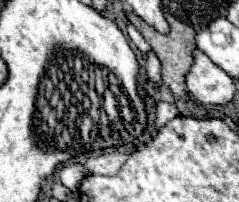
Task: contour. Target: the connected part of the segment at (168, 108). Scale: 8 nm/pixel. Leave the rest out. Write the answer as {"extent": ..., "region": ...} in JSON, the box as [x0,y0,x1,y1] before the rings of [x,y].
{"extent":[151,102,179,138],"region":[[[159,102],[156,108],[155,127],[151,131],[151,138],[156,135],[158,131],[169,121],[179,115],[179,111],[175,104],[166,102]]]}

